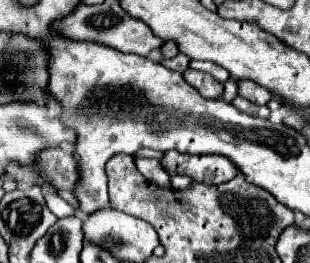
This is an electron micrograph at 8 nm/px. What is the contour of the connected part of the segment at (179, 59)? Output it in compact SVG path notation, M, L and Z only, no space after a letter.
M179 53L177 57L173 57L173 59L161 59L159 63L165 65L165 67L169 67L171 71L179 71L179 73L183 73L183 71L187 69L187 65L189 65L189 57Z

